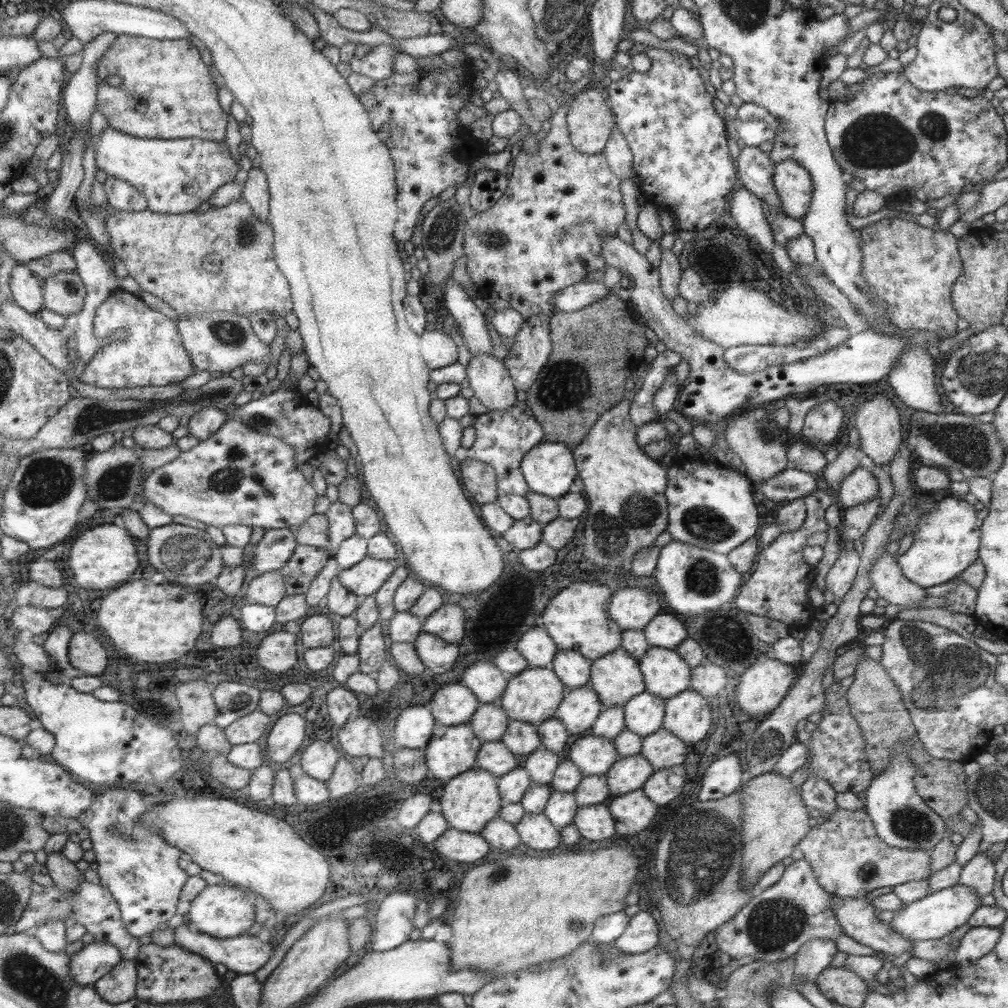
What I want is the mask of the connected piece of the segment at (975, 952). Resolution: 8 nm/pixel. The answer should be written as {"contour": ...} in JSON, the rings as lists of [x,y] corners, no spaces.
{"contour":[[[989,926],[970,927],[958,940],[954,950],[955,960],[959,966],[969,966],[975,960],[986,955],[997,942],[1000,929]]]}

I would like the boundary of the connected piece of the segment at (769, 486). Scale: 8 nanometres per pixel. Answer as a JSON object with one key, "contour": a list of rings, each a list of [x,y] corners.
{"contour":[[[789,466],[776,475],[756,484],[757,496],[770,501],[791,501],[815,492],[816,482],[811,473],[803,472]]]}

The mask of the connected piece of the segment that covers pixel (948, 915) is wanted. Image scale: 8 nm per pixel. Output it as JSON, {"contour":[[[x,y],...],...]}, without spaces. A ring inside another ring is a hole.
{"contour":[[[955,884],[949,888],[941,889],[919,900],[911,902],[903,910],[895,912],[888,924],[893,931],[899,933],[907,940],[927,940],[945,938],[955,928],[963,926],[969,921],[970,915],[979,907],[975,888]]]}

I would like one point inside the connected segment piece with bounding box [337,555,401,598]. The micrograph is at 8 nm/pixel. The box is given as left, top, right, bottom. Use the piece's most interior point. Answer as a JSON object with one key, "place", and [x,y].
{"place":[363,578]}

